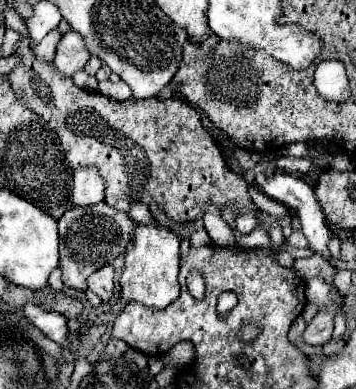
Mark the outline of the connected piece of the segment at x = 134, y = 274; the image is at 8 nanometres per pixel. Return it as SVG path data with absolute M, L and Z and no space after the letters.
M137 225L127 245L125 269L119 277L119 283L121 283L119 301L111 303L101 315L89 319L89 325L107 325L113 319L113 315L131 301L151 309L163 309L169 303L173 303L179 295L179 281L177 281L179 261L181 261L179 237L173 231L159 225Z

